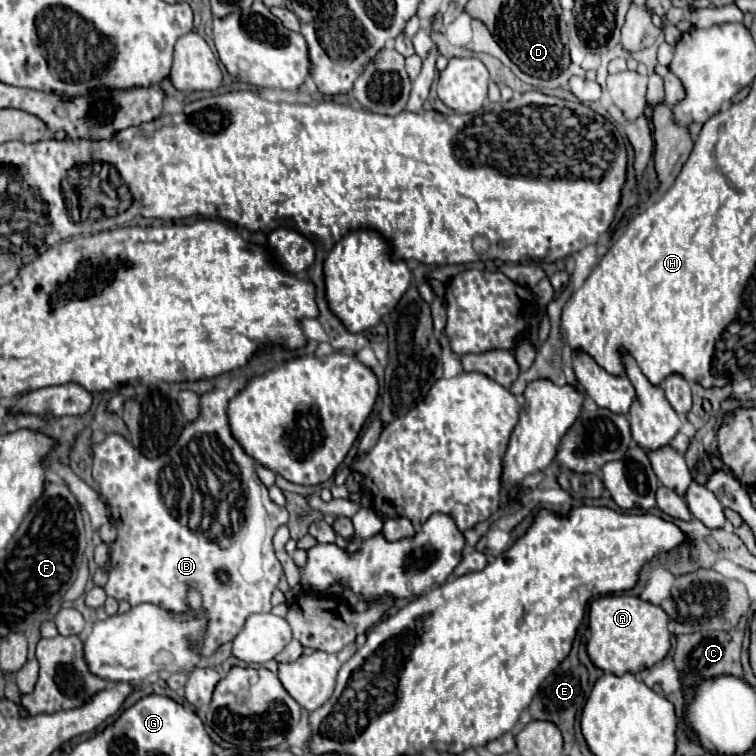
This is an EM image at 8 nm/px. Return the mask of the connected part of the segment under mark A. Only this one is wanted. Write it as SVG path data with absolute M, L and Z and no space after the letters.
M605 595L589 605L589 631L587 655L595 667L617 677L625 673L639 673L659 663L671 643L667 631L667 613L635 595Z

